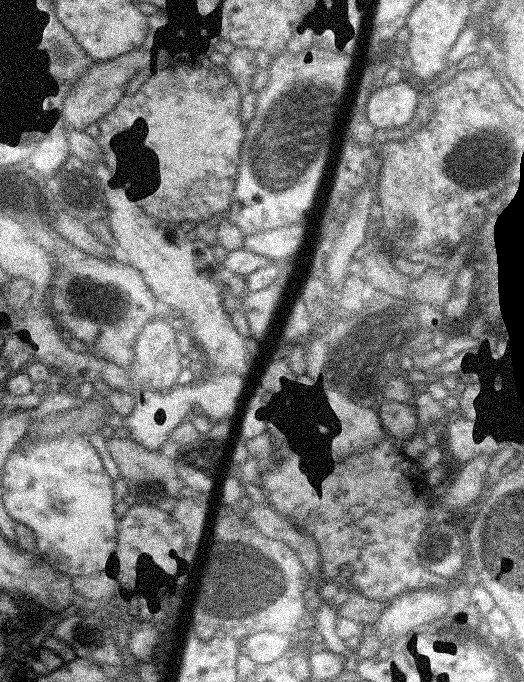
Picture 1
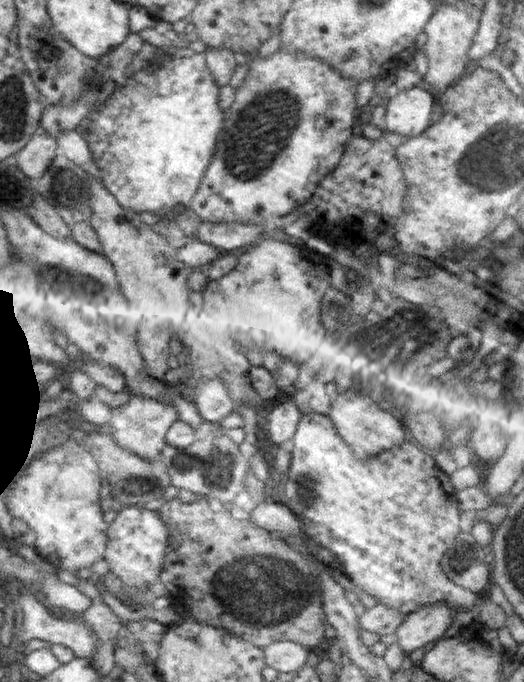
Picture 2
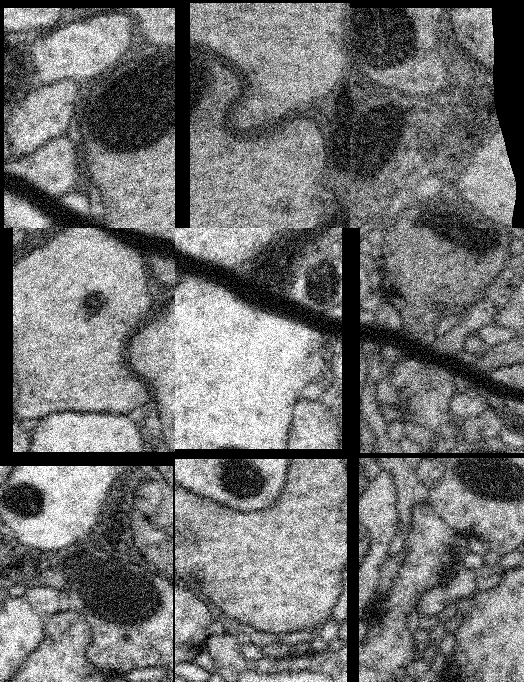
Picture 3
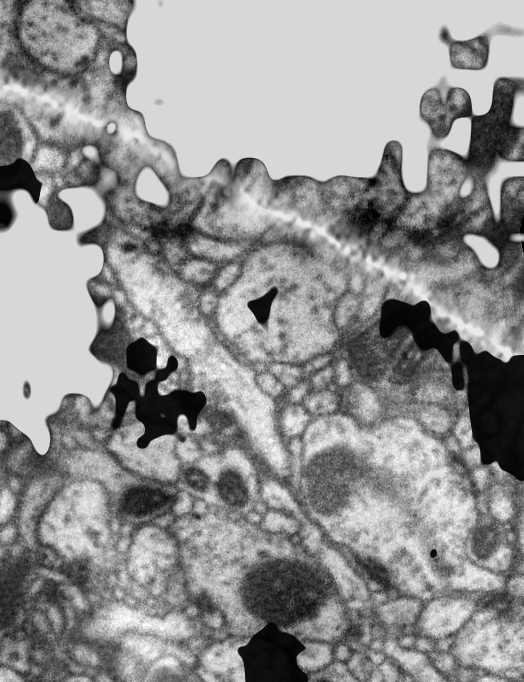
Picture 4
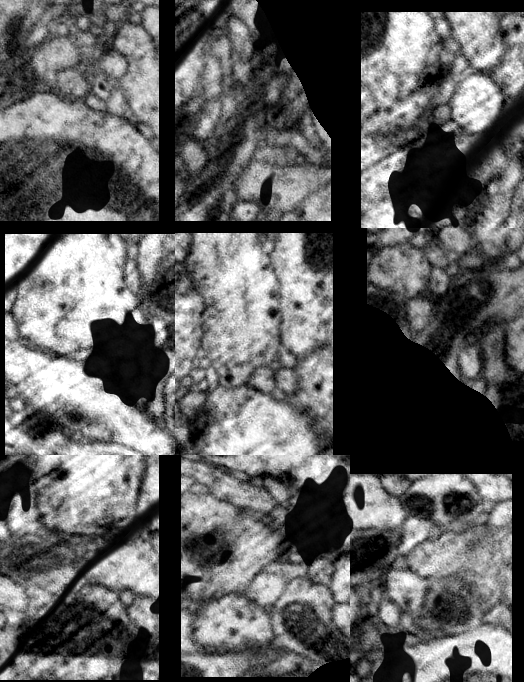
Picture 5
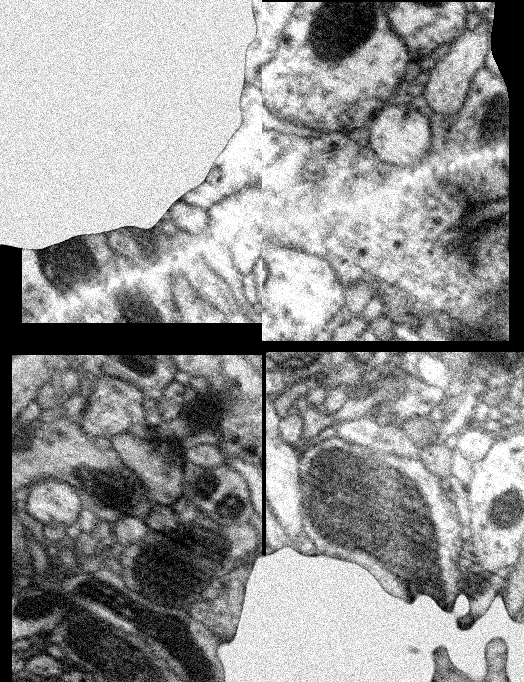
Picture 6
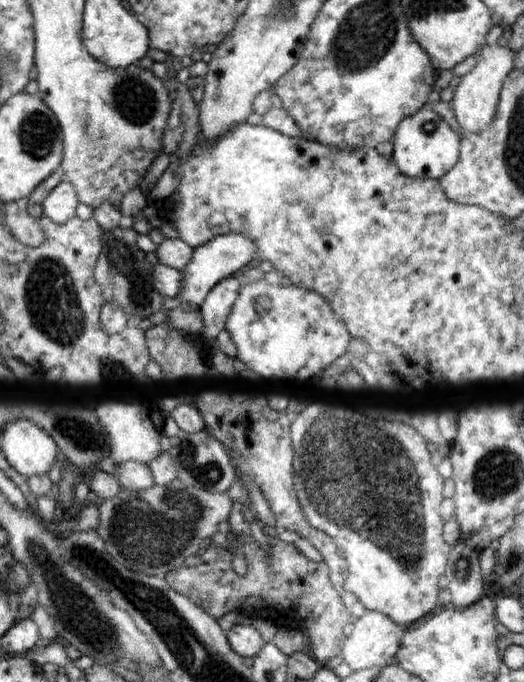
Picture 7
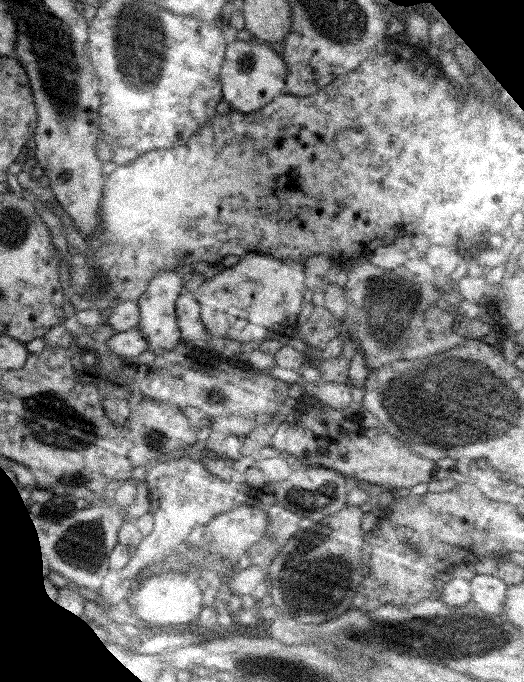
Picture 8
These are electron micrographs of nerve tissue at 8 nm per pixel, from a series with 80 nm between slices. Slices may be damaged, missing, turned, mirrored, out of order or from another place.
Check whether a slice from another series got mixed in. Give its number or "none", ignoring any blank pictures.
3

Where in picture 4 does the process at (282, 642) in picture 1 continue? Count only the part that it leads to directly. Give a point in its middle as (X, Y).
(312, 657)

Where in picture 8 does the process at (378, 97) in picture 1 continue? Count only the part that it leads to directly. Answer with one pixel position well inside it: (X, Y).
(254, 73)

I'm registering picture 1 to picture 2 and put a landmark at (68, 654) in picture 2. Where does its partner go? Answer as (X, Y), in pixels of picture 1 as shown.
(75, 656)

